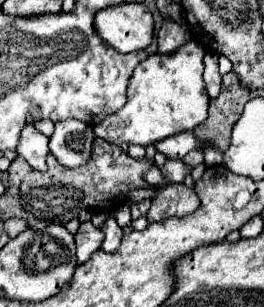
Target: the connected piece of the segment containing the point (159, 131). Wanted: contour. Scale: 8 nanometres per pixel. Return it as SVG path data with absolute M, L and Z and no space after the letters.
M195 41L185 43L169 55L149 55L135 67L129 79L125 107L95 125L95 135L111 143L135 143L145 147L181 131L195 129L207 117L209 107L209 95L203 81L203 57L205 49Z

